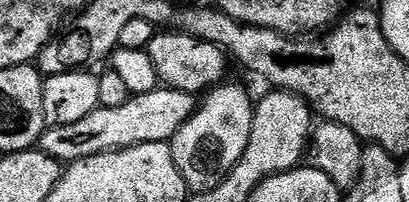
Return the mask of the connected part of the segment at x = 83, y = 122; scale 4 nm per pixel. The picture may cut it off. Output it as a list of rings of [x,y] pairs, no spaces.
[[[156,86],[149,93],[130,95],[129,100],[123,102],[123,106],[99,106],[94,112],[87,114],[87,118],[81,119],[80,122],[71,122],[71,126],[46,127],[39,141],[39,148],[59,161],[72,162],[91,158],[95,154],[117,152],[120,148],[151,142],[169,142],[179,130],[179,126],[183,126],[183,122],[191,118],[198,103],[198,97],[192,92]]]

